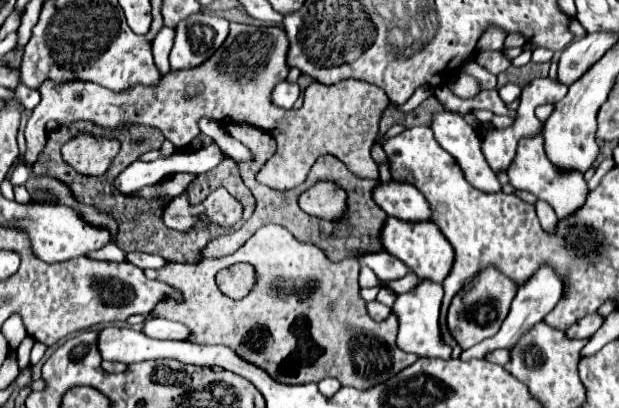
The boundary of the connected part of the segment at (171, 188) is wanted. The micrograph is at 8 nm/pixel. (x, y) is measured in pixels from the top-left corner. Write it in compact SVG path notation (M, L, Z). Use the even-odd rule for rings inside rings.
M176 173L174 177L170 177L166 183L162 181L162 183L158 183L156 187L154 187L154 191L158 193L158 195L170 195L170 197L176 197L176 195L180 195L192 181L196 179L196 175L192 175L192 173Z

